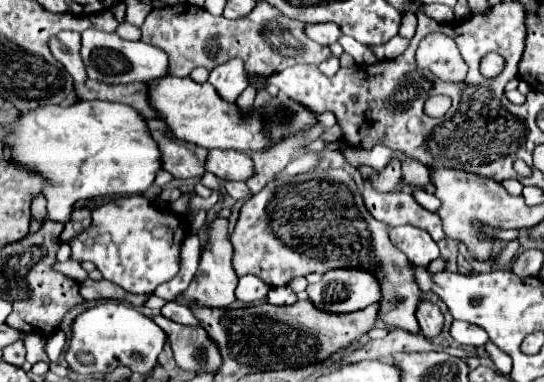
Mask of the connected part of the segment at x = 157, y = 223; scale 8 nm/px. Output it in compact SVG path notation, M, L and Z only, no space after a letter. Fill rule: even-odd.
M145 196L119 198L93 210L91 226L71 240L71 256L93 262L103 278L133 294L151 294L179 270L179 248L187 238L187 218L157 210Z

